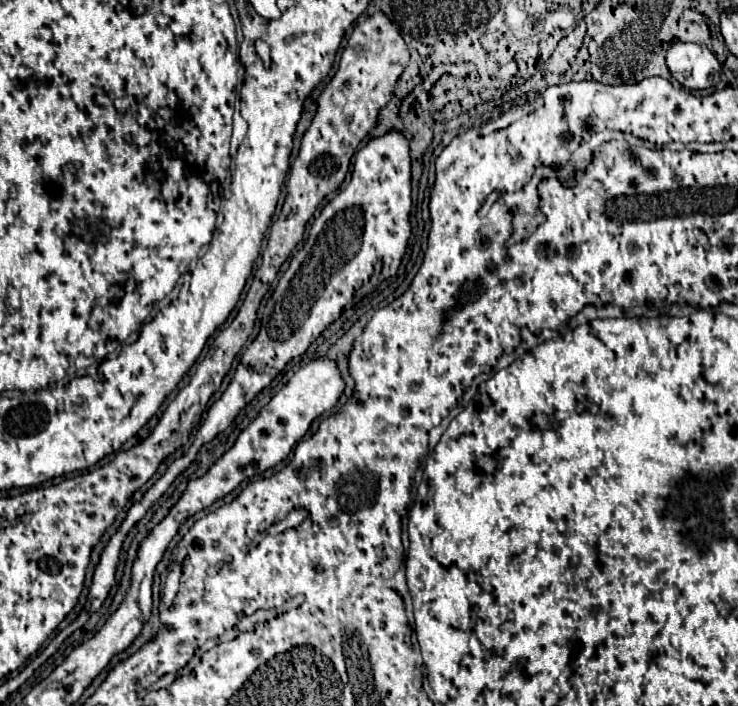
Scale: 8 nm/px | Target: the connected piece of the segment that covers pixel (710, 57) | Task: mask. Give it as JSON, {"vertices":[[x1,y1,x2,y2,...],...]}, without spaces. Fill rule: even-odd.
{"vertices":[[681,42,667,50,667,68,681,86,691,90,715,86,721,72,719,60,709,48]]}

